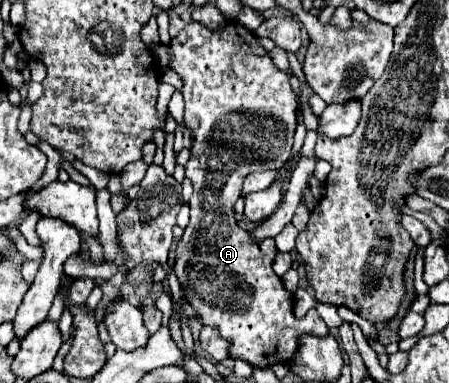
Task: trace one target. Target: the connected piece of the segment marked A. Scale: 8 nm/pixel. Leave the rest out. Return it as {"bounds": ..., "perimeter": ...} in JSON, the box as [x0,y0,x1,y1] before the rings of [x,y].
{"bounds":[153,19,327,367],"perimeter":[[[227,19],[225,21],[225,27],[217,29],[217,31],[211,31],[199,23],[189,23],[185,25],[179,35],[175,39],[171,39],[171,45],[169,47],[163,47],[163,45],[155,45],[153,47],[153,53],[155,53],[155,61],[159,67],[169,67],[173,71],[177,71],[181,77],[183,77],[183,99],[185,99],[185,125],[193,131],[193,147],[191,147],[191,157],[185,165],[185,177],[191,181],[193,185],[193,195],[191,195],[191,201],[189,201],[189,207],[191,207],[191,219],[189,219],[189,225],[185,227],[185,233],[181,237],[181,243],[177,245],[175,249],[175,261],[173,261],[173,271],[187,295],[187,301],[193,305],[193,309],[197,311],[199,315],[199,321],[203,325],[215,325],[221,333],[223,339],[227,339],[231,343],[231,357],[233,359],[245,359],[247,363],[251,363],[253,367],[271,367],[275,363],[289,363],[291,357],[295,355],[297,351],[297,339],[305,333],[311,333],[311,335],[327,335],[327,325],[323,323],[321,315],[317,313],[317,309],[311,309],[303,319],[297,319],[293,315],[293,297],[285,291],[281,279],[275,275],[275,271],[271,269],[273,265],[273,259],[277,255],[277,249],[275,249],[275,241],[273,239],[265,239],[261,245],[253,243],[249,237],[249,231],[243,231],[237,221],[235,221],[235,213],[233,213],[233,205],[235,205],[235,199],[239,199],[243,193],[241,193],[241,187],[243,187],[243,179],[253,173],[253,171],[265,171],[265,169],[273,169],[273,171],[279,171],[287,161],[289,161],[289,155],[291,155],[291,147],[293,147],[293,135],[295,135],[295,127],[297,127],[297,117],[295,117],[295,109],[297,109],[297,95],[295,91],[291,89],[289,85],[289,77],[285,71],[277,69],[269,57],[269,53],[263,49],[263,45],[259,43],[259,37],[255,33],[251,33],[247,27],[243,27],[239,21],[235,19]]]}

